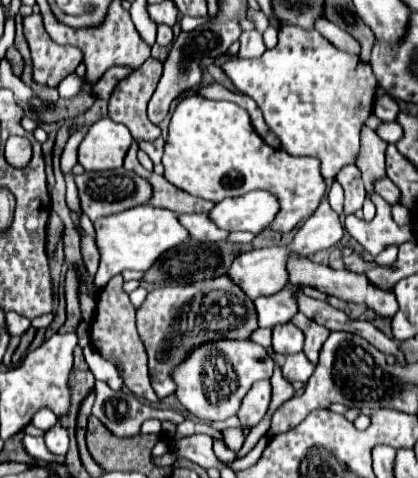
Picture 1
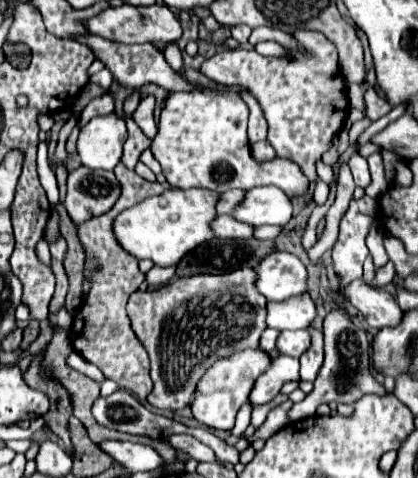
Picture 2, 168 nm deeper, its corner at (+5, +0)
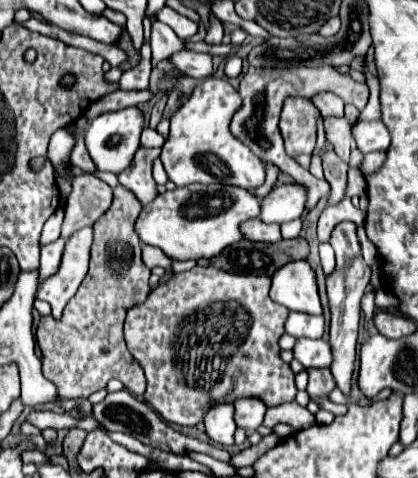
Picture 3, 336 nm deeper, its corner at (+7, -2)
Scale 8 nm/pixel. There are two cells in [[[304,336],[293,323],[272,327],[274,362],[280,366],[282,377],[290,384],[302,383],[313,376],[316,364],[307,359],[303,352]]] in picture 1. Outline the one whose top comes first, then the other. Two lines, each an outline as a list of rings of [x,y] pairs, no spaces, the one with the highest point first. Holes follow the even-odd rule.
[[[293,323],[272,327],[272,348],[275,354],[287,355],[303,350],[304,336]]]
[[[303,350],[295,354],[275,354],[273,360],[280,366],[282,377],[285,377],[290,384],[294,382],[306,384],[316,368],[316,364],[307,359]]]

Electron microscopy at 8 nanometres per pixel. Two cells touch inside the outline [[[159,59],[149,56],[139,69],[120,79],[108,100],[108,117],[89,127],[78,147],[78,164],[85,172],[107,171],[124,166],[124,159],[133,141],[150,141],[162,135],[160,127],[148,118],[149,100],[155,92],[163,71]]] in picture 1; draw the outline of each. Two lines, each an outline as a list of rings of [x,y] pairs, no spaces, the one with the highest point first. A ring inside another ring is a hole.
[[[149,56],[149,59],[146,59],[139,69],[132,70],[132,73],[127,75],[127,78],[120,79],[115,84],[115,88],[108,100],[109,119],[127,126],[135,141],[150,141],[162,135],[160,127],[152,123],[148,118],[148,104],[155,92],[158,81],[160,81],[163,64],[159,59]]]
[[[104,117],[88,128],[78,147],[78,164],[85,172],[107,171],[124,166],[134,138],[127,126]]]

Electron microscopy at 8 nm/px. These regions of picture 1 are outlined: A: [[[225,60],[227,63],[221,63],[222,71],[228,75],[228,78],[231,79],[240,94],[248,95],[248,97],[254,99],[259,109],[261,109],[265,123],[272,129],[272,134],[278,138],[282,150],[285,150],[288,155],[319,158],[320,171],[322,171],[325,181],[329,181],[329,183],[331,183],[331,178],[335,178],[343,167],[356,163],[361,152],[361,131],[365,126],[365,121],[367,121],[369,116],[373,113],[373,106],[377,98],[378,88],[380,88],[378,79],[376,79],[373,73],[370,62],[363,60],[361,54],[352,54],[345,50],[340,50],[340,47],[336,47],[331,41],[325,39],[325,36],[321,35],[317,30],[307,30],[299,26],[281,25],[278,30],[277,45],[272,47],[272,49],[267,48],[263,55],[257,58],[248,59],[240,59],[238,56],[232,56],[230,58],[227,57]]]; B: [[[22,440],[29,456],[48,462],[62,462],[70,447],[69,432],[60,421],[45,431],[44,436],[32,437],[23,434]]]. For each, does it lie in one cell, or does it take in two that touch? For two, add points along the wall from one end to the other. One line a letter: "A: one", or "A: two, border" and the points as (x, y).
A: one
B: two, border (44, 436), (43, 441), (46, 448), (52, 453), (63, 456)

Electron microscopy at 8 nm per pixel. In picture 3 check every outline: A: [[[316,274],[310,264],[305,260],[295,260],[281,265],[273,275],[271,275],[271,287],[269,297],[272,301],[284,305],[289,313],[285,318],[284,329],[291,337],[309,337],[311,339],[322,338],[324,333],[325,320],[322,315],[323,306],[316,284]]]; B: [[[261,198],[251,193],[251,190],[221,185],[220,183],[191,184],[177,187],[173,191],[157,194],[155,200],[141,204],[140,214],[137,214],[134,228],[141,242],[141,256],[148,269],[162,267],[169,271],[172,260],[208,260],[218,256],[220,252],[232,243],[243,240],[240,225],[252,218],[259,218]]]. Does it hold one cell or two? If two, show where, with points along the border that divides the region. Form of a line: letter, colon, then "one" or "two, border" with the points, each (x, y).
A: two, border (289, 311), (299, 310), (311, 314), (321, 314)
B: two, border (141, 244), (144, 243), (156, 247), (171, 260)

